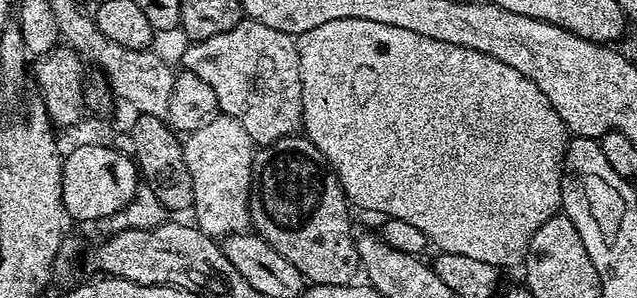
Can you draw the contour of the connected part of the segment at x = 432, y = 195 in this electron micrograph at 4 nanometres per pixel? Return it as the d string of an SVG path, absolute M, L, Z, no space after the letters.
M355 18L352 20L328 20L328 24L320 24L320 28L312 28L308 32L297 35L296 41L300 56L300 84L302 85L302 130L305 137L309 138L312 144L316 144L316 148L320 148L320 152L326 157L327 164L334 169L334 175L338 178L338 183L342 185L347 199L357 209L359 206L362 210L371 210L372 213L382 214L381 216L386 218L408 220L408 224L420 228L420 232L424 232L431 247L439 246L437 249L443 254L472 256L472 260L484 260L484 264L492 264L499 268L514 266L517 262L519 265L525 259L526 249L536 232L536 228L540 228L540 224L544 224L544 220L548 220L552 215L562 210L562 161L566 155L568 141L566 125L560 120L560 116L556 116L556 108L552 108L548 96L544 96L544 92L540 92L540 88L536 88L536 84L532 84L532 80L528 80L528 76L520 76L520 72L516 72L516 68L508 68L508 64L500 64L500 60L496 60L484 52L476 52L472 48L460 48L456 44L444 44L444 40L432 40L428 36L408 32L404 28L392 28L392 24L376 24L376 20L356 20Z

